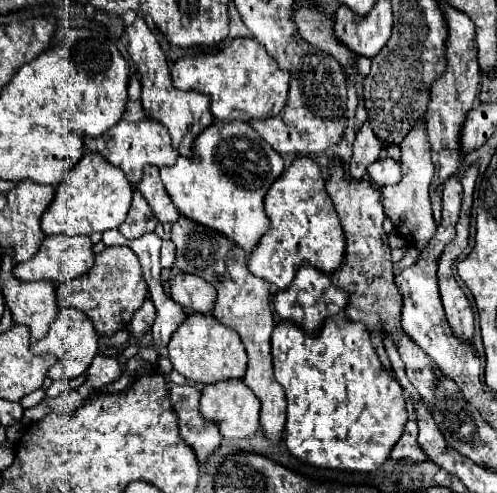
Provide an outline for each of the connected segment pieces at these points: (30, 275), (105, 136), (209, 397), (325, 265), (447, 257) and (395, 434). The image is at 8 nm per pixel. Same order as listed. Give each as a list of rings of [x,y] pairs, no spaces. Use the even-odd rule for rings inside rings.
[[[50,235],[42,241],[38,253],[14,267],[14,273],[22,281],[42,281],[52,279],[58,283],[68,283],[84,273],[90,271],[94,265],[94,253],[92,253],[92,241],[90,237],[68,237],[68,235]]]
[[[144,119],[140,123],[118,121],[112,129],[102,133],[100,137],[84,137],[84,145],[88,151],[100,153],[114,167],[120,167],[126,173],[126,179],[130,181],[130,185],[136,185],[140,181],[144,165],[148,165],[148,163],[156,165],[156,167],[174,165],[176,157],[180,155],[176,149],[172,149],[168,129],[164,129],[164,125],[160,125],[160,121],[152,121],[152,119]]]
[[[244,379],[218,381],[212,385],[206,385],[200,397],[200,413],[206,419],[218,421],[220,433],[226,439],[250,437],[260,429],[260,401],[256,401],[256,395],[248,389],[248,385],[244,385]]]
[[[310,157],[294,159],[272,183],[264,197],[264,211],[270,219],[270,227],[248,255],[250,273],[270,281],[276,289],[286,289],[302,263],[310,263],[324,273],[332,273],[340,267],[344,259],[342,225],[324,189],[320,167]]]
[[[472,165],[464,171],[462,175],[462,209],[460,209],[460,217],[458,217],[458,223],[456,223],[456,241],[450,241],[444,249],[444,253],[440,255],[440,261],[438,261],[438,285],[440,285],[440,295],[442,295],[442,303],[444,303],[444,311],[446,311],[446,319],[448,319],[448,325],[452,327],[452,333],[456,337],[460,337],[462,341],[470,343],[472,341],[472,335],[474,335],[474,313],[470,309],[470,303],[466,299],[466,295],[462,293],[456,277],[454,277],[454,263],[456,259],[462,255],[462,251],[466,249],[468,245],[468,227],[470,227],[470,209],[472,209],[472,193],[474,193],[474,181],[476,181],[476,175],[478,175],[478,167]]]
[[[344,315],[324,321],[320,333],[304,333],[296,329],[292,321],[280,321],[272,333],[272,357],[274,357],[274,375],[276,381],[286,391],[288,411],[284,441],[288,451],[298,459],[328,469],[346,469],[346,471],[374,471],[390,455],[390,449],[402,435],[406,423],[406,399],[404,391],[380,363],[366,327],[362,323],[348,321]]]

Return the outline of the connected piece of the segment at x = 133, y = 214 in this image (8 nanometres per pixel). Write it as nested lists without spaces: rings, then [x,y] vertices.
[[[134,191],[134,199],[132,199],[132,207],[128,211],[128,217],[118,227],[120,233],[128,239],[134,239],[144,233],[152,233],[156,229],[156,225],[158,225],[158,221],[156,221],[156,217],[152,217],[148,203],[144,201],[144,197],[140,197],[138,191]]]

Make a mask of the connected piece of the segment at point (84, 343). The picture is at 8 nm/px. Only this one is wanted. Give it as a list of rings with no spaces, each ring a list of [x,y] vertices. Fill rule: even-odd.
[[[60,309],[60,315],[50,325],[46,337],[34,343],[30,349],[32,353],[54,353],[58,357],[58,363],[50,369],[50,375],[54,379],[74,379],[82,375],[92,363],[98,351],[98,333],[92,321],[88,321],[88,317],[84,317],[84,313],[80,313],[78,309]]]

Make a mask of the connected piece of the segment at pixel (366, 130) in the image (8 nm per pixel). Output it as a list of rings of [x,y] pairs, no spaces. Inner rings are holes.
[[[362,123],[362,127],[356,133],[356,141],[354,141],[354,155],[352,161],[348,165],[350,175],[356,179],[362,179],[366,175],[366,169],[370,163],[378,161],[380,153],[384,149],[384,143],[380,139],[376,139],[376,133],[372,133],[370,123]]]

